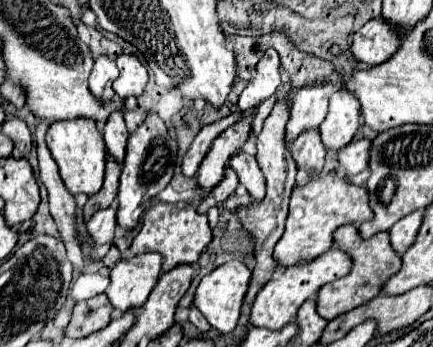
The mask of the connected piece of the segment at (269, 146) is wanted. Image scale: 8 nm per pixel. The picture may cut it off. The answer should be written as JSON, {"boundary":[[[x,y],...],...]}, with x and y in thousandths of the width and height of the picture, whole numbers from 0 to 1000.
{"boundary":[[[651,271],[642,282],[628,329],[614,340],[605,380],[596,386],[596,444],[591,444],[591,455],[596,455],[600,490],[614,507],[614,571],[605,582],[596,582],[591,594],[550,605],[550,628],[559,634],[564,657],[587,680],[587,697],[591,697],[591,715],[587,715],[591,772],[582,784],[582,813],[577,813],[573,847],[564,859],[564,888],[582,882],[591,841],[637,784],[637,749],[628,738],[628,720],[633,720],[637,697],[651,686],[656,640],[661,640],[661,622],[665,622],[665,576],[670,576],[679,519],[684,519],[684,473],[670,450],[670,432],[656,421],[656,369],[661,369],[661,352],[665,352],[665,329],[670,329],[670,282],[665,282],[665,271]]]}

